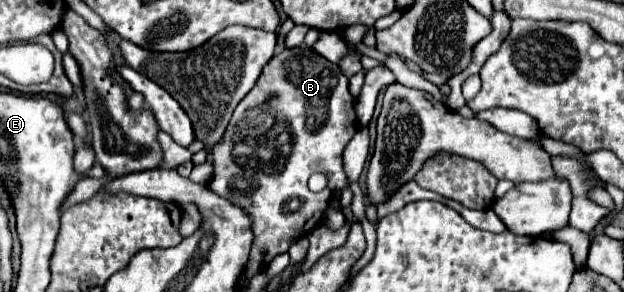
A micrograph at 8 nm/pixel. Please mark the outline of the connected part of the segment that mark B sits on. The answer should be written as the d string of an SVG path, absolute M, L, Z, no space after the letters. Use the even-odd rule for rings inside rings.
M286 48L274 54L262 70L258 84L242 98L236 106L232 120L226 128L222 144L214 146L214 176L210 188L228 198L230 202L248 208L252 216L254 244L252 258L246 266L244 276L258 274L276 254L288 252L294 238L306 236L320 222L334 190L346 186L342 170L342 150L356 132L354 98L348 92L348 78L340 72L338 64L328 62L312 48ZM314 172L328 174L328 188L314 194L308 190L308 178Z

